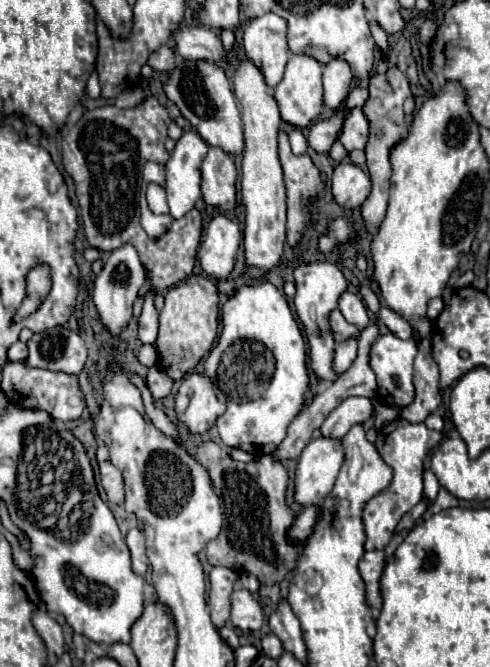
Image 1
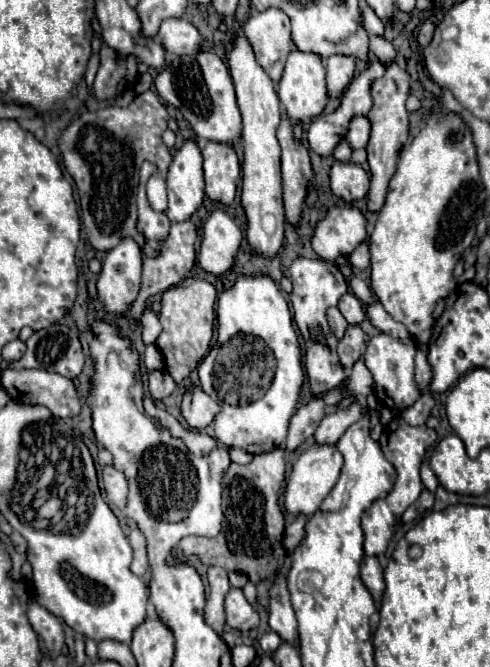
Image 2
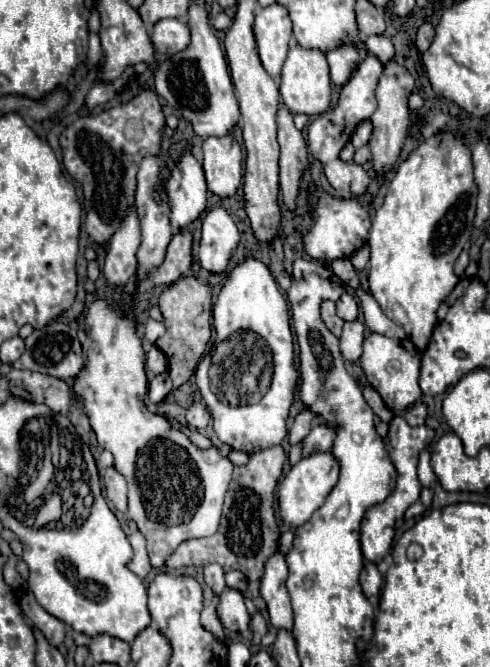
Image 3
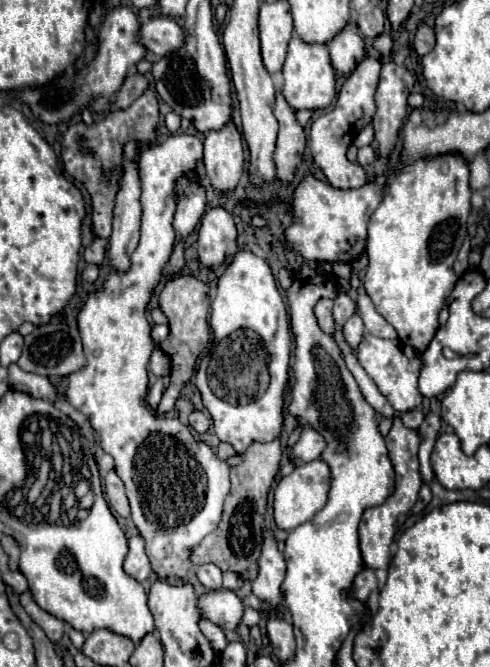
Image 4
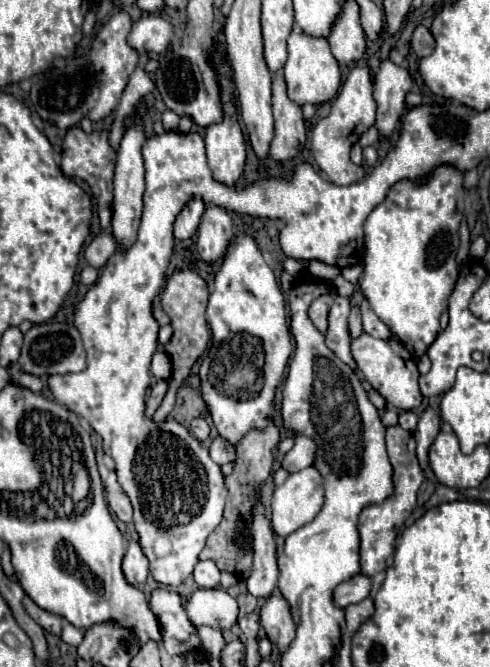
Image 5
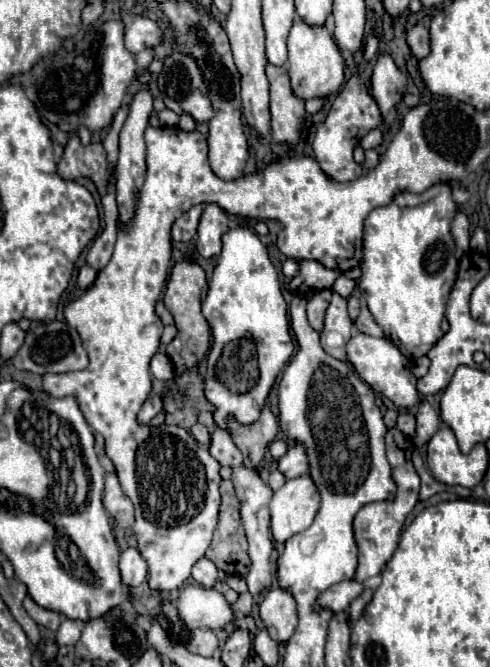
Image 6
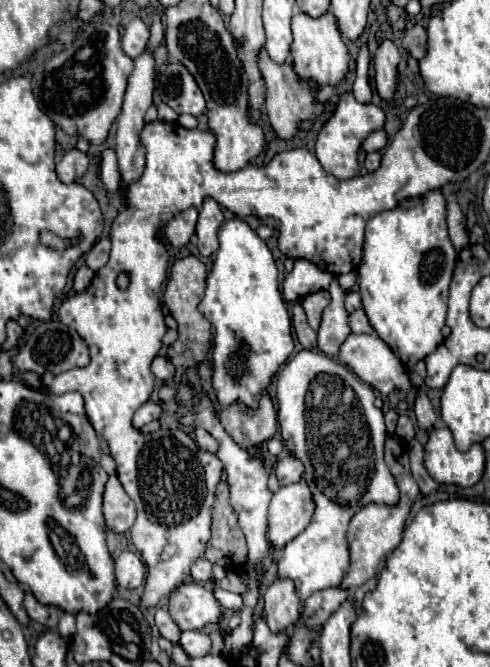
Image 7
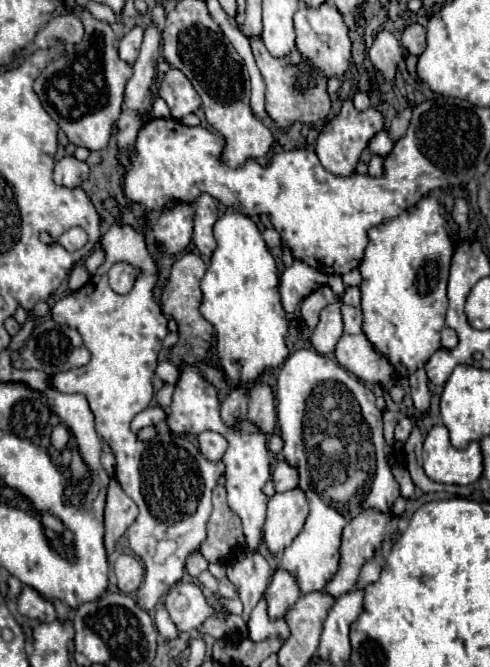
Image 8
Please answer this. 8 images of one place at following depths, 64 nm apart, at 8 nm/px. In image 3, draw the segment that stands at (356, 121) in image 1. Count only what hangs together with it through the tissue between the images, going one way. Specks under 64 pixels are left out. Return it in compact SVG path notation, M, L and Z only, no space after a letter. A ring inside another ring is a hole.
M366 120L366 122L358 124L358 128L356 128L356 132L354 132L354 136L352 136L350 142L354 144L354 148L360 148L360 146L368 144L370 136L372 136L372 124Z

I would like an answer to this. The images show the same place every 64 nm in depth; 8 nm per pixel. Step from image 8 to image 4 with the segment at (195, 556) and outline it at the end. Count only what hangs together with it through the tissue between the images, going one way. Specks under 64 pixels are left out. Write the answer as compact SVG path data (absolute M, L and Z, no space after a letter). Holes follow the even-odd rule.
M200 564L196 568L196 576L204 588L222 588L222 572L216 564Z

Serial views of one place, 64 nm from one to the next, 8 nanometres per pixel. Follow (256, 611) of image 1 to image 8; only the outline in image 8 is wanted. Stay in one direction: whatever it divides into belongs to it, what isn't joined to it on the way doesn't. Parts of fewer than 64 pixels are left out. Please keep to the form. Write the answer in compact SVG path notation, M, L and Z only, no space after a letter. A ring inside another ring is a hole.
M176 582L168 590L164 606L180 632L200 628L202 622L212 614L202 588L194 582Z

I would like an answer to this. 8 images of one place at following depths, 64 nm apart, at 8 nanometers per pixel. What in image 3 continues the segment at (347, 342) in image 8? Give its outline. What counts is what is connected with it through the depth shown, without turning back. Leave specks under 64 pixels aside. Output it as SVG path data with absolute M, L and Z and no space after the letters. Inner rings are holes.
M368 334L364 338L364 352L360 356L360 366L366 374L366 378L370 380L370 384L374 386L374 390L384 398L386 406L400 414L404 410L408 410L412 404L422 400L422 390L418 386L418 376L420 376L420 358L414 352L408 352L398 340L380 336L380 334Z

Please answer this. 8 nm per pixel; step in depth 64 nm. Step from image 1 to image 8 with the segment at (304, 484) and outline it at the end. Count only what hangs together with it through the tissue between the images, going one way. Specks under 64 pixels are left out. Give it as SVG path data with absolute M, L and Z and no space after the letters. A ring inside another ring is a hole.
M300 488L284 494L274 494L268 502L266 522L262 528L262 542L270 556L282 554L282 550L298 536L308 516L308 502Z

